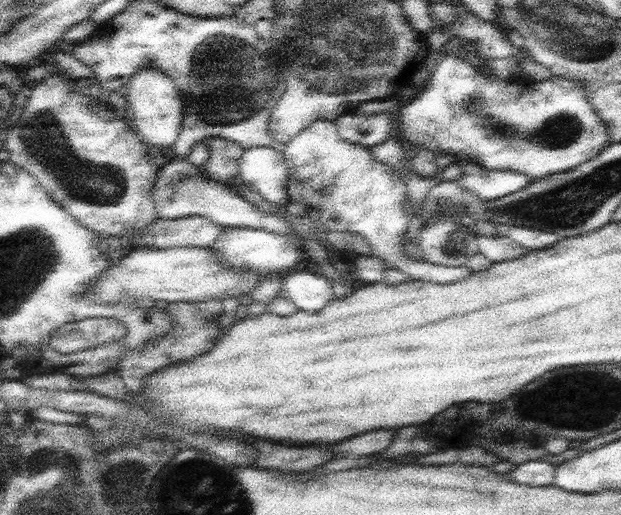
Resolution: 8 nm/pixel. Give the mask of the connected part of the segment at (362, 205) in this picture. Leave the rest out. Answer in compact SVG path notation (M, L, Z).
M319 120L305 128L301 133L279 146L288 165L287 197L289 202L298 202L307 208L314 208L320 213L320 227L327 231L349 231L357 233L371 244L371 256L379 257L387 267L399 269L409 275L410 280L431 281L432 283L453 283L471 275L467 265L441 266L425 260L414 260L404 248L404 239L410 214L404 207L407 197L405 181L399 171L389 164L377 161L373 157L371 147L345 141L337 129L335 120Z

